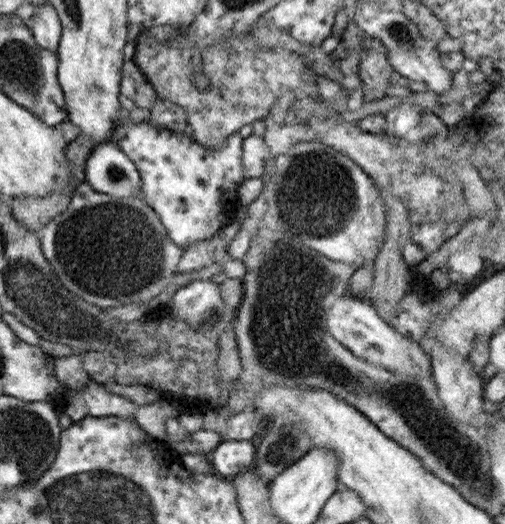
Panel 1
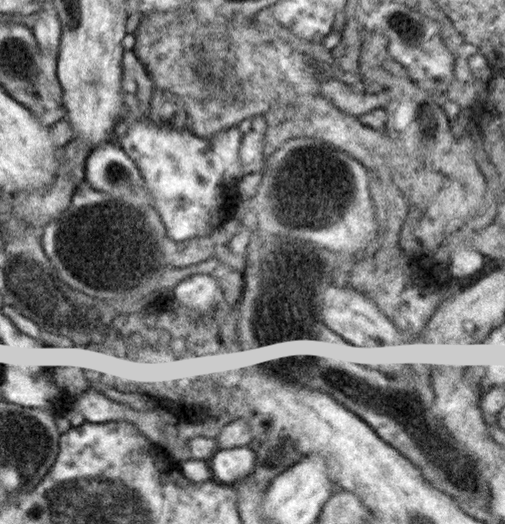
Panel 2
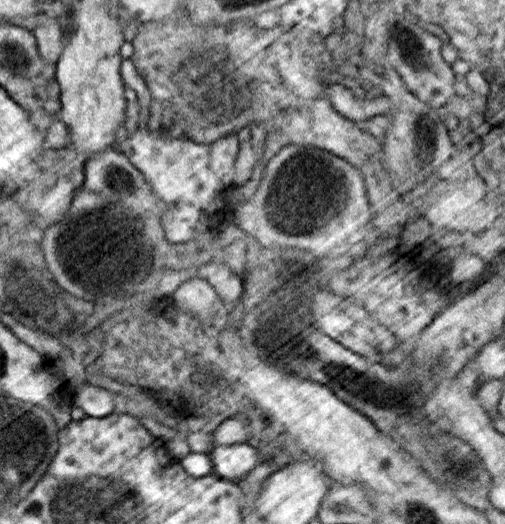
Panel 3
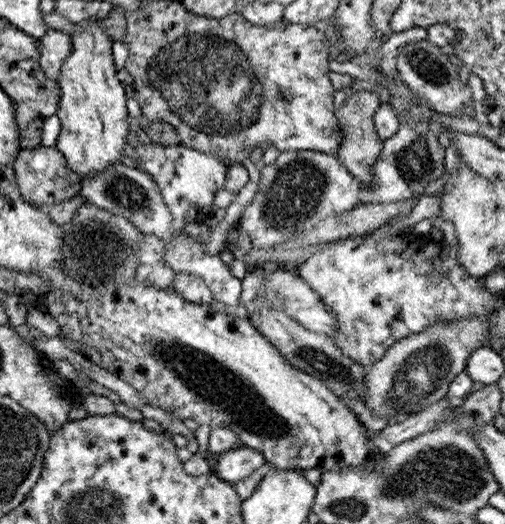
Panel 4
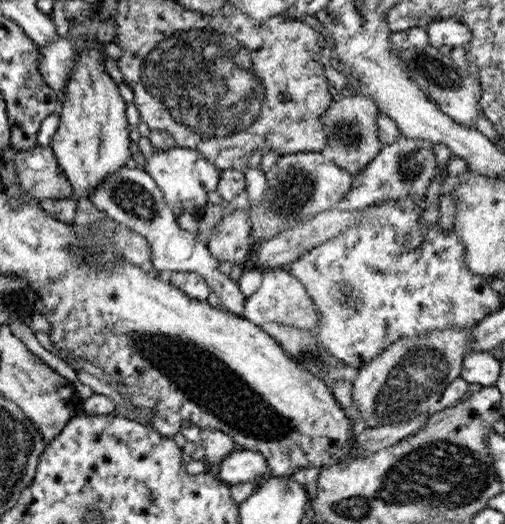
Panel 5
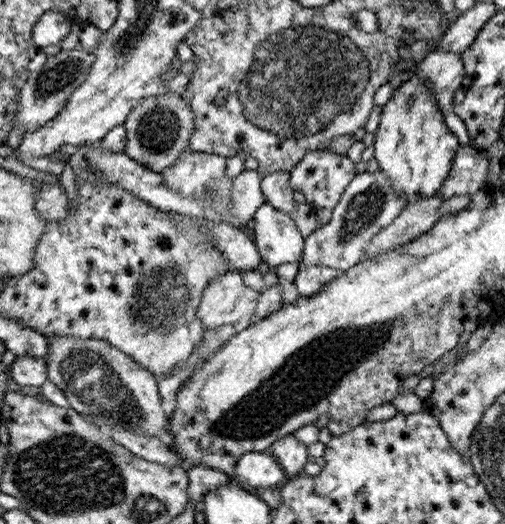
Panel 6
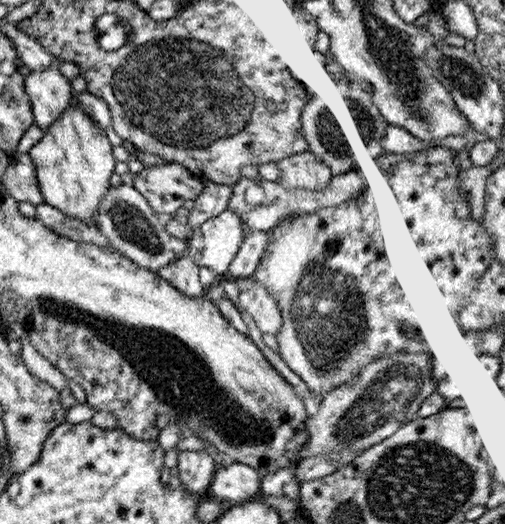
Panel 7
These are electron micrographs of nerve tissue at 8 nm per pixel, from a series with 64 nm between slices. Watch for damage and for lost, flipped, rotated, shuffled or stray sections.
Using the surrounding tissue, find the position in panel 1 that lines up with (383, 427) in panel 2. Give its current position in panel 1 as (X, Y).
(384, 420)

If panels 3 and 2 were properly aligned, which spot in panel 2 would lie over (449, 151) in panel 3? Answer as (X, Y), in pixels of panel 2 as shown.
(450, 144)

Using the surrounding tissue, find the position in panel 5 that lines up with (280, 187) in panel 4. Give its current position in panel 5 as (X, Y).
(280, 187)

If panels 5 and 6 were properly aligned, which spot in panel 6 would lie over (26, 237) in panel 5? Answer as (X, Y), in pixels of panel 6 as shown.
(478, 237)

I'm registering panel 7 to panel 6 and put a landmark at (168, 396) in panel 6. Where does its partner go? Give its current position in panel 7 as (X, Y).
(319, 406)

